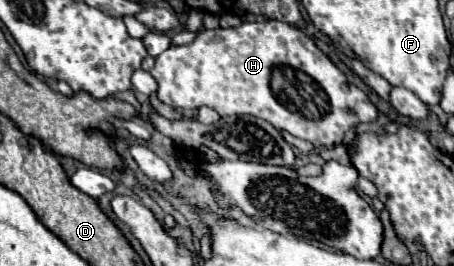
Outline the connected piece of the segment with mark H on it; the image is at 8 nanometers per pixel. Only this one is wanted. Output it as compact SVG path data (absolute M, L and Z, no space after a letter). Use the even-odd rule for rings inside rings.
M280 20L244 22L236 28L202 30L192 44L170 46L162 52L150 74L158 82L158 98L172 108L208 106L220 116L252 114L270 122L276 130L286 130L296 138L312 142L314 148L340 144L344 132L360 122L376 122L380 114L366 92L350 84L336 64L322 50L318 50L302 30Z

